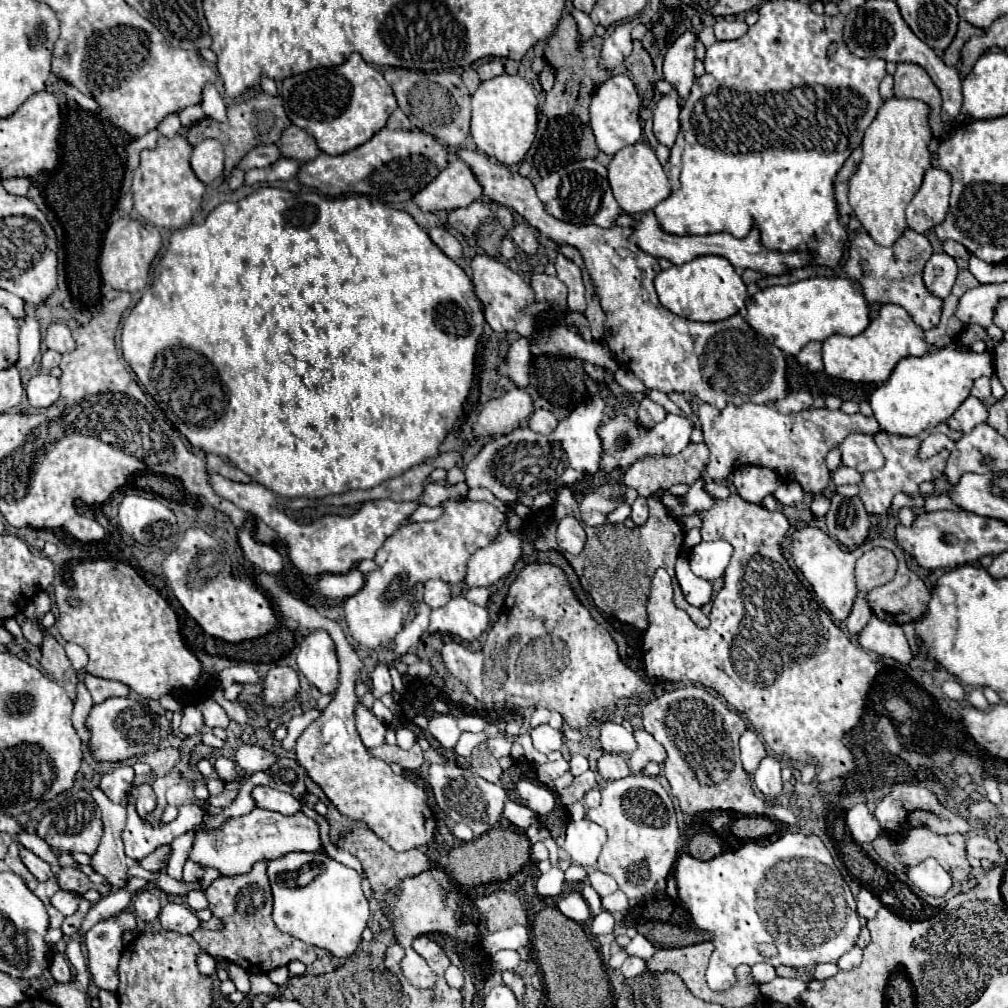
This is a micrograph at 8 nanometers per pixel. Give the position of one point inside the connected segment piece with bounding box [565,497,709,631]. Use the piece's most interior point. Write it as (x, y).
(615, 565)

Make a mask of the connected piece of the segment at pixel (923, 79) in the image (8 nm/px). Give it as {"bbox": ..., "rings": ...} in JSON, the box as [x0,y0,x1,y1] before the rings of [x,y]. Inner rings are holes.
{"bbox":[895,63,943,137],"rings":[[[899,63],[895,71],[895,97],[919,99],[931,107],[929,123],[933,127],[933,135],[939,137],[943,133],[941,121],[941,93],[937,85],[931,81],[929,73],[915,63]]]}

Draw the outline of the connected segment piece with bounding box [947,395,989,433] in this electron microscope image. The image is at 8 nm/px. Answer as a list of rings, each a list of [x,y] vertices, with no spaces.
[[[969,395],[963,405],[947,419],[947,425],[955,431],[961,431],[961,433],[969,433],[975,425],[979,423],[985,423],[989,417],[983,401],[979,401],[977,397]]]

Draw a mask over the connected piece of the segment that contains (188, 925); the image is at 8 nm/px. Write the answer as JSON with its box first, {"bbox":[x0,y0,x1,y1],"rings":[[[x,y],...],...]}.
{"bbox":[159,901,201,935],"rings":[[[169,901],[163,907],[163,911],[159,915],[159,921],[161,921],[163,929],[177,931],[181,935],[191,935],[201,925],[201,921],[195,917],[195,913],[187,905],[175,903],[175,901]]]}

